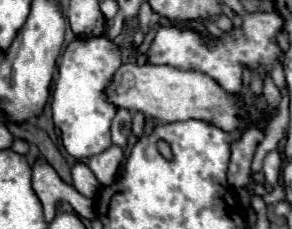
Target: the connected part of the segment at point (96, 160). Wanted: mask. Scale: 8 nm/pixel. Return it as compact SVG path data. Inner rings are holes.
M112 144L106 152L102 152L98 156L92 156L88 160L88 168L94 172L94 176L98 178L98 182L102 186L110 186L116 180L122 156L124 156L122 148L118 148L118 146Z

